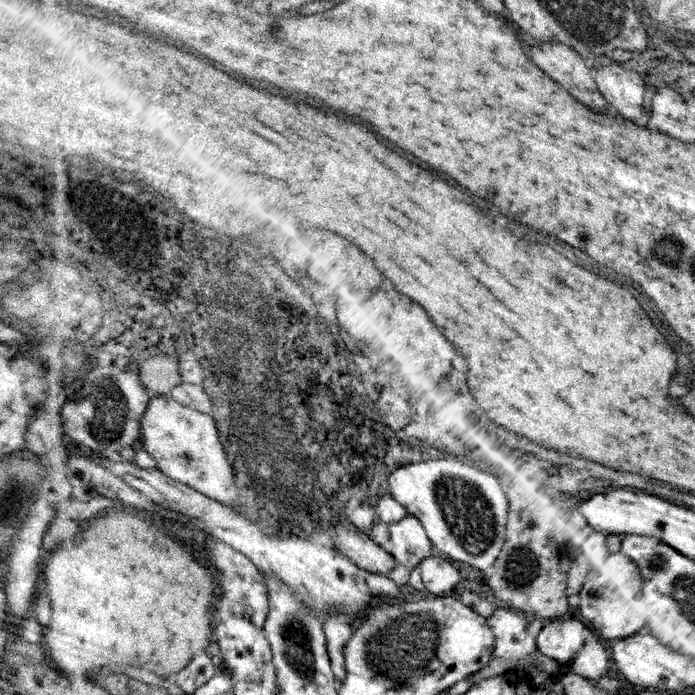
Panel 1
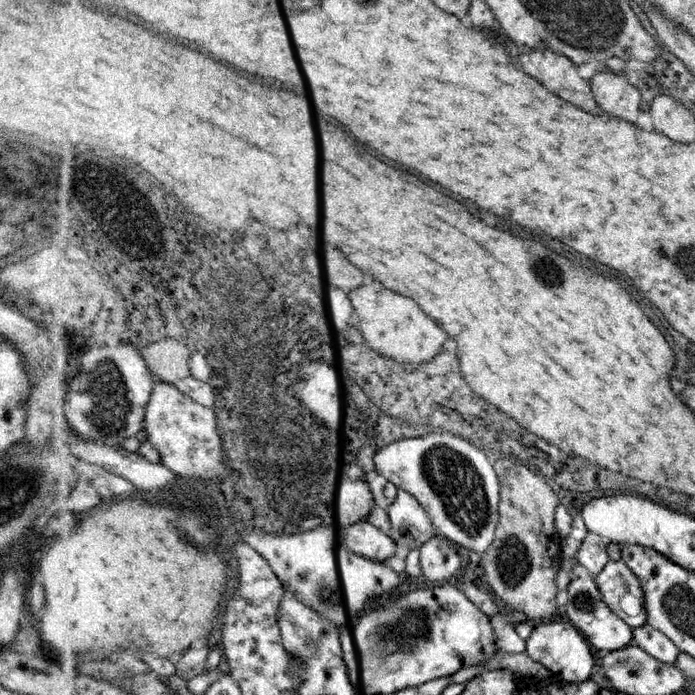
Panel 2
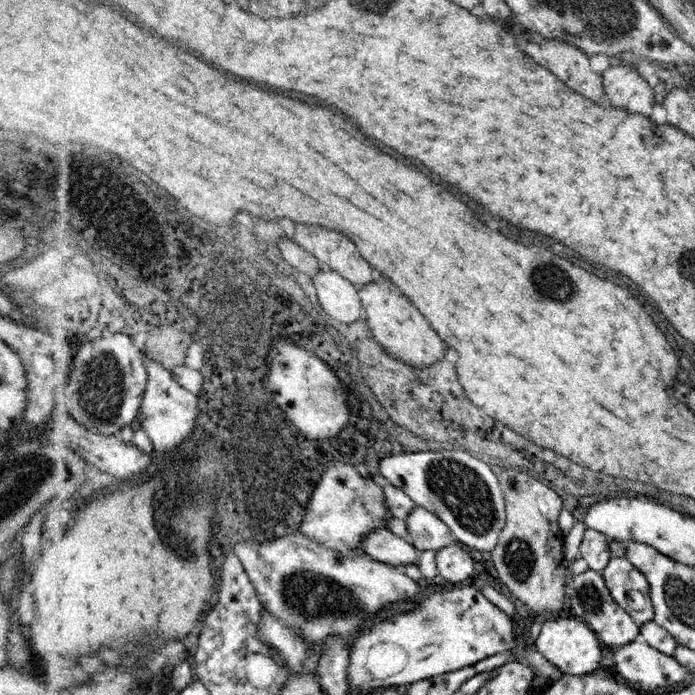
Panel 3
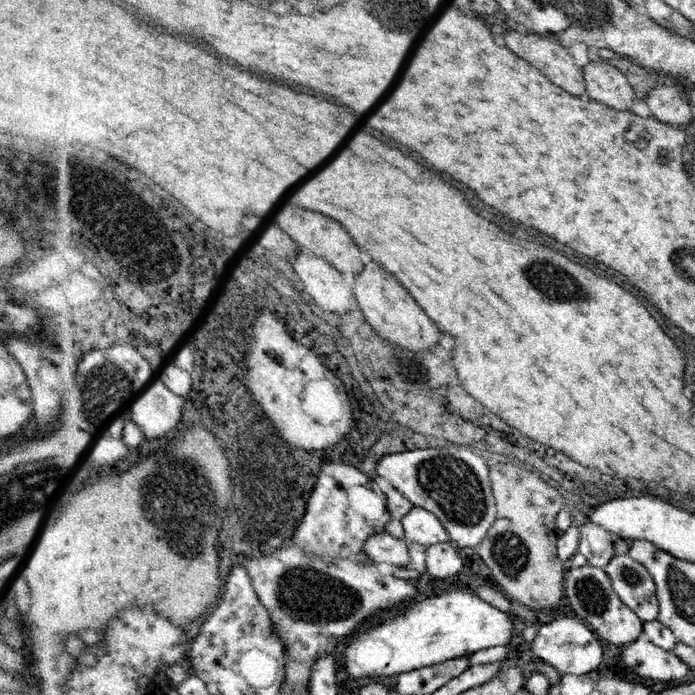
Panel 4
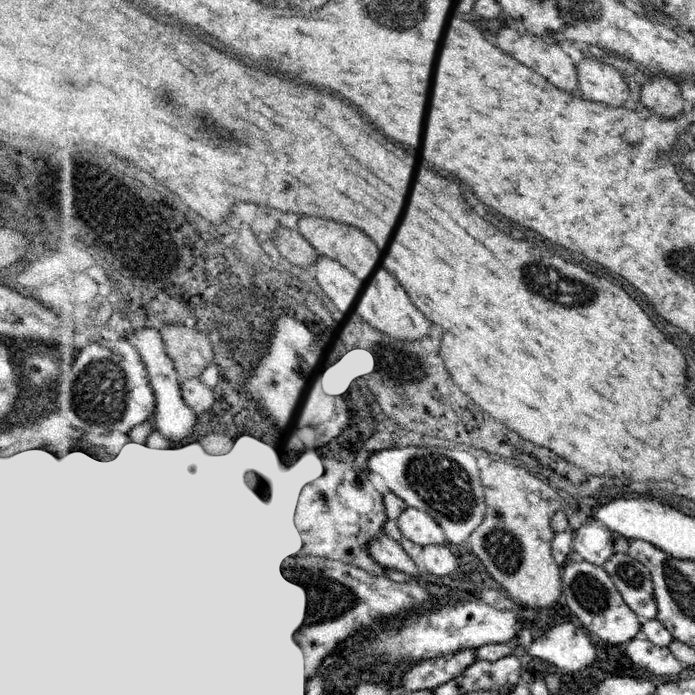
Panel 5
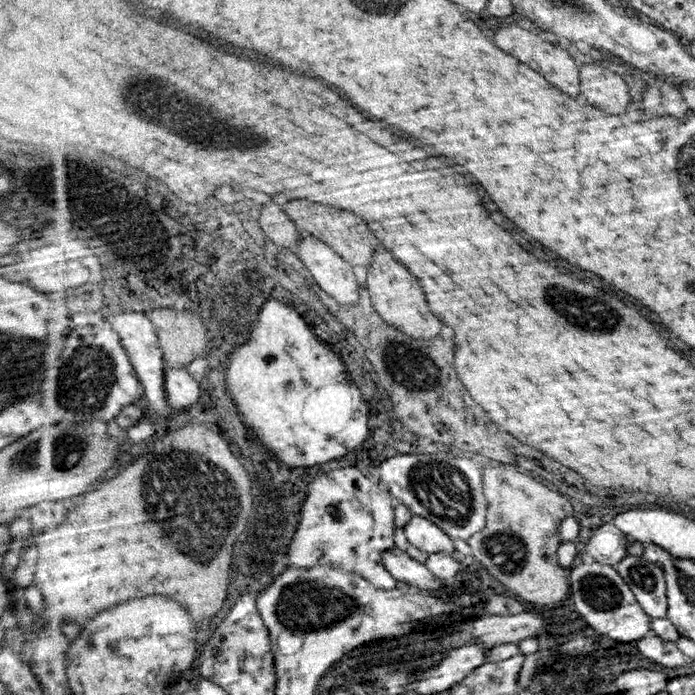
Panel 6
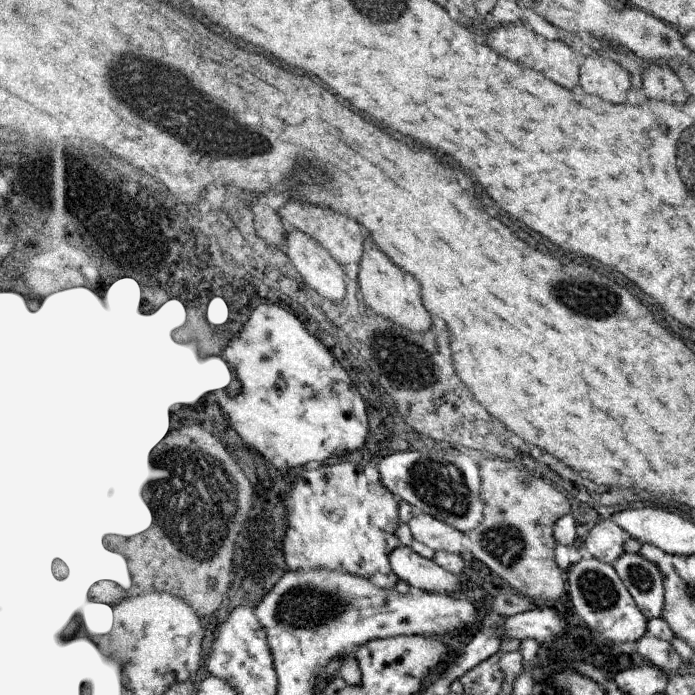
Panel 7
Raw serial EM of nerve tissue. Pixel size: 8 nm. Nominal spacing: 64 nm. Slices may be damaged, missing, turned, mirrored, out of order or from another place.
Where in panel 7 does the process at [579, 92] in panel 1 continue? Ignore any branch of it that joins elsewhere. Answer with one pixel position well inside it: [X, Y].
[560, 63]

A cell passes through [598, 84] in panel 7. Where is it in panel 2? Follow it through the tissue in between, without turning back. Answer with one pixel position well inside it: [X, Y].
[615, 95]

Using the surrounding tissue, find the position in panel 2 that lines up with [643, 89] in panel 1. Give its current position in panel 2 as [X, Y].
[642, 99]

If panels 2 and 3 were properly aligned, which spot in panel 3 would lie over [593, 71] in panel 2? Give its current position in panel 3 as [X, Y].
[610, 67]

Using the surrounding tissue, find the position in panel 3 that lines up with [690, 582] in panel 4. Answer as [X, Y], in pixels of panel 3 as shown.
[685, 583]

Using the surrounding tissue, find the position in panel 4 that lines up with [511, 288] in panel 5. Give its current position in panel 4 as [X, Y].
[518, 289]

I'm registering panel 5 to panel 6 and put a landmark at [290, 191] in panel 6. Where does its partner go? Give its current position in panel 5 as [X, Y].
[300, 202]

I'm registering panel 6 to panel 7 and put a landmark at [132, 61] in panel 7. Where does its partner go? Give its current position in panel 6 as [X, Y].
[128, 72]

